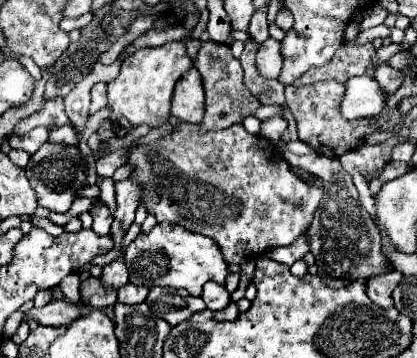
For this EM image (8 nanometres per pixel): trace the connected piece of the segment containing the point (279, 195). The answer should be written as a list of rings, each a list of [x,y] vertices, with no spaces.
[[[182,122],[176,132],[158,142],[130,150],[128,162],[136,164],[132,180],[142,188],[140,204],[144,204],[158,222],[182,224],[196,234],[216,240],[228,264],[242,264],[246,258],[256,256],[256,252],[292,244],[308,230],[322,200],[322,188],[298,178],[272,142],[248,134],[242,124],[218,132],[202,132],[198,124]]]

